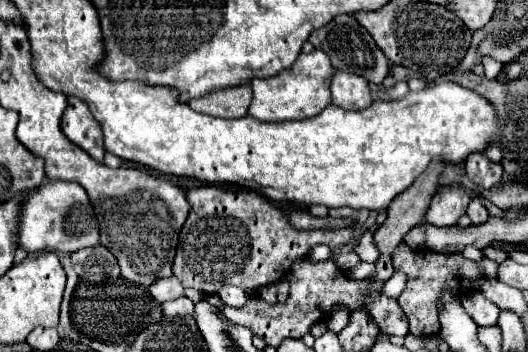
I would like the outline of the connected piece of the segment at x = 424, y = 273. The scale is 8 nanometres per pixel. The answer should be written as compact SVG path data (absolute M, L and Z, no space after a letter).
M404 242L394 250L392 256L392 264L394 270L404 272L408 282L404 292L400 294L398 302L404 308L404 314L408 316L410 322L410 332L414 336L430 336L436 334L440 330L438 324L438 296L444 288L458 288L458 294L466 292L468 288L472 288L478 280L480 274L486 276L488 280L496 280L496 262L484 258L482 264L476 264L472 260L466 260L462 254L438 254L438 252L430 252L430 250L412 250L408 248Z

